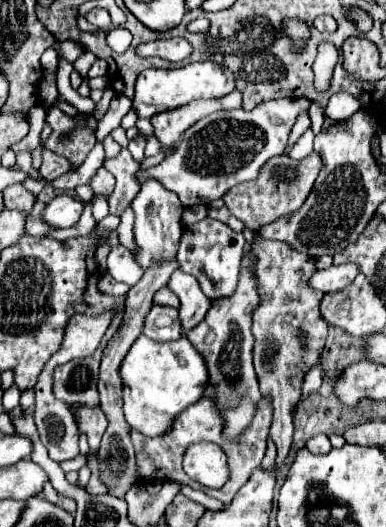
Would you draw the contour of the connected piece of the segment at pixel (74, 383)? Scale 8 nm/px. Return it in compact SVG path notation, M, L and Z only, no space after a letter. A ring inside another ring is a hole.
M117 315L111 321L101 345L97 347L97 351L89 359L81 359L81 361L73 359L65 365L55 367L55 371L53 371L53 395L59 401L63 401L67 405L81 403L85 407L99 405L99 391L97 391L99 361L101 361L101 353L103 353L107 341L119 329L119 323L121 323L121 315Z

